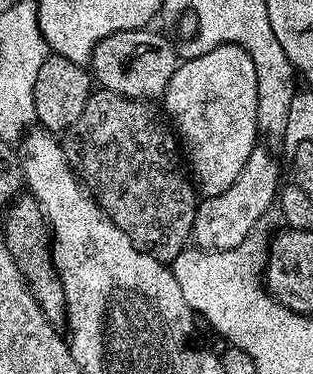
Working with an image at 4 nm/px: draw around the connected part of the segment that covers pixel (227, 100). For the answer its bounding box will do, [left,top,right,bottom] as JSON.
[164,44,259,197]

